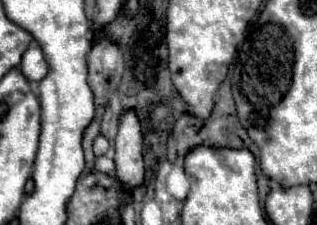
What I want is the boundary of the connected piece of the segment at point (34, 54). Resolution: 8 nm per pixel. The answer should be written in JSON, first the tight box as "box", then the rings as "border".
{"box":[21,40,47,82],"border":[[[35,40],[29,44],[27,52],[23,54],[21,72],[25,74],[25,78],[29,82],[39,82],[47,74],[47,62],[45,62],[43,52],[41,52],[41,48],[39,48],[39,44]]]}

